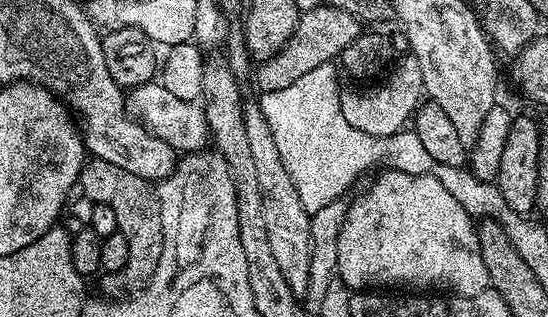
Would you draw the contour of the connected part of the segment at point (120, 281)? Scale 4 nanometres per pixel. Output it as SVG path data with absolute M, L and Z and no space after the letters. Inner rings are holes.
M91 159L82 169L80 192L87 196L90 204L107 204L112 206L118 219L118 231L128 238L128 262L124 270L107 272L101 278L101 295L106 298L118 298L125 288L138 290L149 284L162 263L164 250L164 234L162 233L162 215L158 205L158 193L155 185L136 174L128 174L128 170L120 170L120 166L112 166L103 160Z

